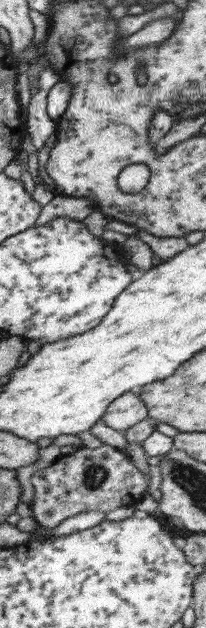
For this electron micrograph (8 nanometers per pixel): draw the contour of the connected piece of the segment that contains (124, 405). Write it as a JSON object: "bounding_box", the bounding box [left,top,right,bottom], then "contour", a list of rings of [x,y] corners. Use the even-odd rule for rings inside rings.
{"bounding_box":[102,391,150,433],"contour":[[[130,391],[117,398],[102,418],[103,422],[120,433],[150,418],[149,408],[139,391]]]}

